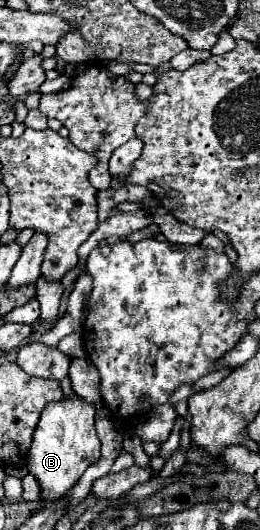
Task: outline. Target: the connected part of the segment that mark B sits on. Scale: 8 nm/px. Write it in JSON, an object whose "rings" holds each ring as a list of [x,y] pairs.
{"rings":[[[76,394],[60,402],[50,402],[36,426],[34,440],[28,452],[28,472],[40,484],[40,500],[56,502],[66,496],[66,492],[80,480],[84,470],[98,462],[100,440],[94,428],[94,406],[80,400]]]}

